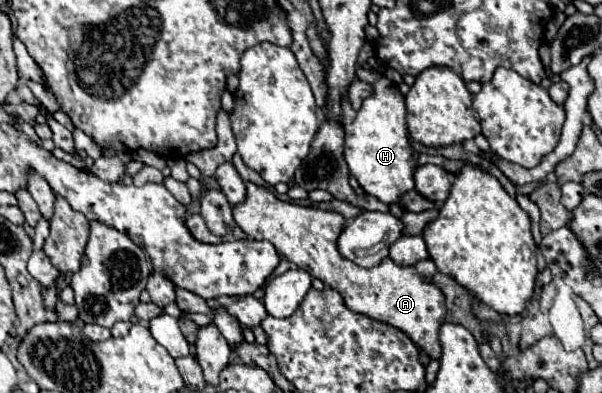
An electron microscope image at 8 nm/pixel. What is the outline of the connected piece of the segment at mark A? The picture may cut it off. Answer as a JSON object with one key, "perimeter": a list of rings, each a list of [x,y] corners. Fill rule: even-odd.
{"perimeter":[[[246,182],[245,185],[245,201],[233,207],[233,219],[247,233],[249,239],[271,241],[281,257],[289,259],[297,267],[305,269],[311,277],[317,277],[325,285],[339,291],[351,311],[401,329],[413,339],[417,347],[429,353],[429,357],[441,357],[437,333],[447,313],[445,295],[441,293],[441,289],[421,279],[415,267],[399,267],[389,257],[371,269],[343,259],[335,243],[345,225],[345,219],[339,213],[287,203],[277,199],[269,187],[251,182]]]}

